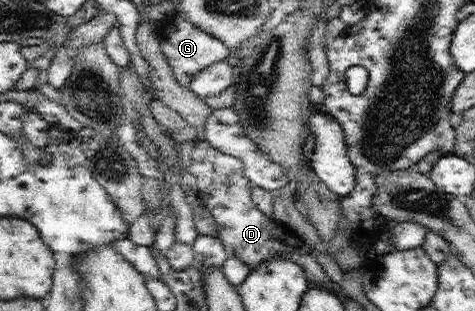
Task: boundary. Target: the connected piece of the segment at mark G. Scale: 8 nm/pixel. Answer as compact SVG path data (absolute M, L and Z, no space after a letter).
M185 17L183 19L175 19L175 23L177 23L177 29L175 31L169 34L161 33L158 37L164 56L172 67L177 82L182 86L188 87L191 80L193 80L193 76L199 70L215 62L231 59L232 53L225 43L211 36L210 33L199 29L191 21L187 21Z

